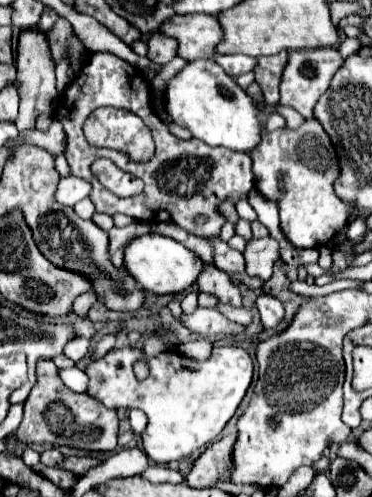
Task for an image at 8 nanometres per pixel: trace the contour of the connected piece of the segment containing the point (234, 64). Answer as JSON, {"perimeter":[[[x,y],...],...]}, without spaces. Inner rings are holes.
{"perimeter":[[[216,55],[214,61],[230,75],[230,77],[238,77],[242,73],[248,73],[256,67],[256,59],[248,57],[248,55]]]}

